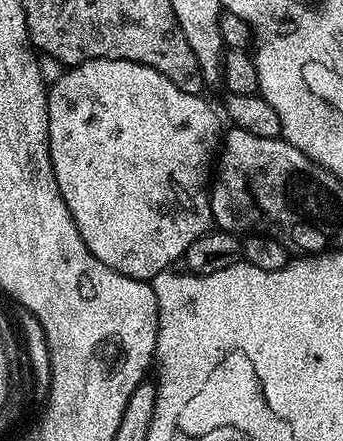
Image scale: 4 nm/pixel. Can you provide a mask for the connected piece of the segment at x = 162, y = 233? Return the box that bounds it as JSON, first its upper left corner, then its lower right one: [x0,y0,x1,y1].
[48,59,222,280]

